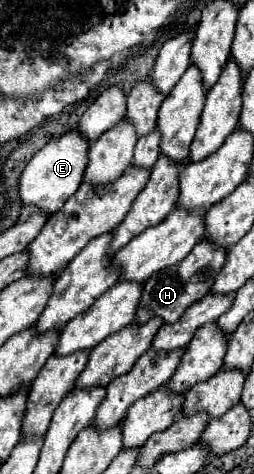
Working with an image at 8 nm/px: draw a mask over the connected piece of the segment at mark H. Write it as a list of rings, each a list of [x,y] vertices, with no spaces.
[[[199,241],[181,263],[177,263],[173,267],[167,267],[161,273],[155,273],[143,285],[143,295],[141,295],[141,301],[139,301],[139,307],[137,307],[135,323],[143,325],[153,317],[161,317],[163,325],[177,323],[179,317],[183,315],[183,311],[189,305],[193,305],[195,301],[199,301],[207,295],[209,287],[213,285],[215,275],[223,267],[223,263],[225,263],[225,249],[215,249],[207,241]]]

